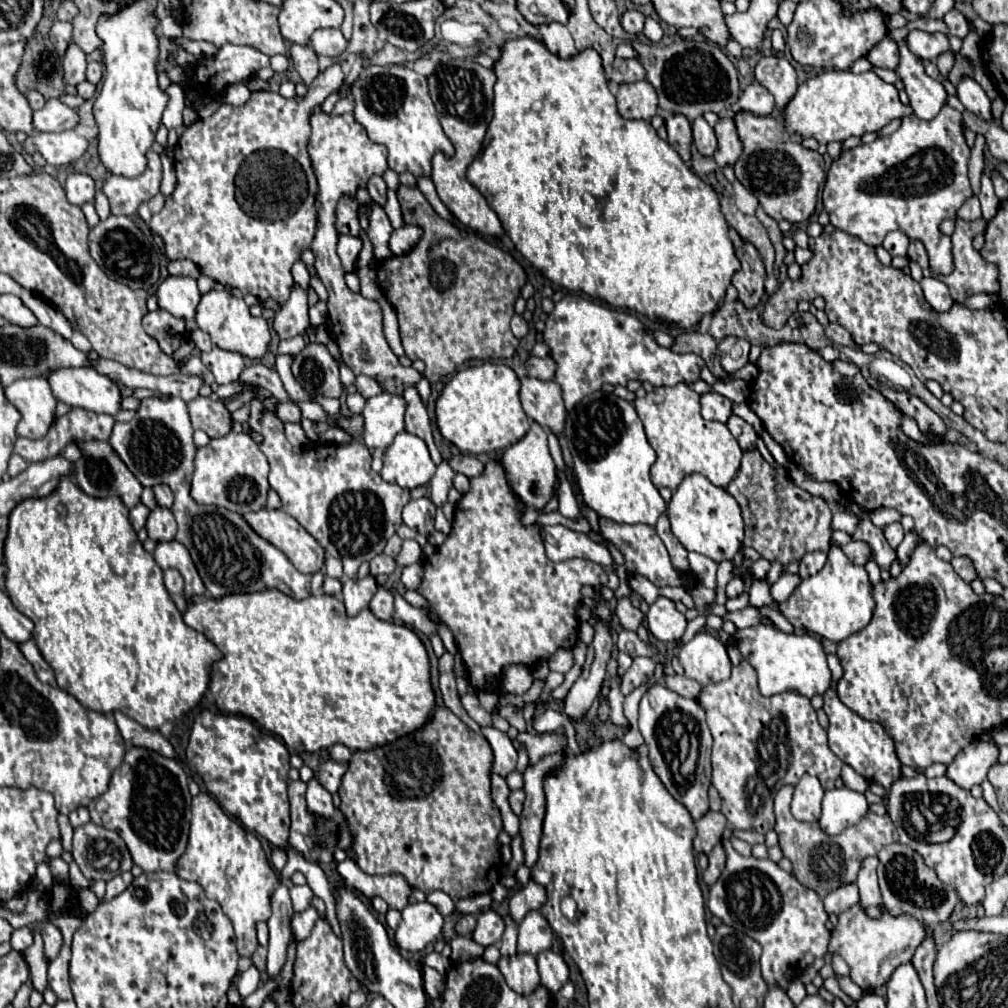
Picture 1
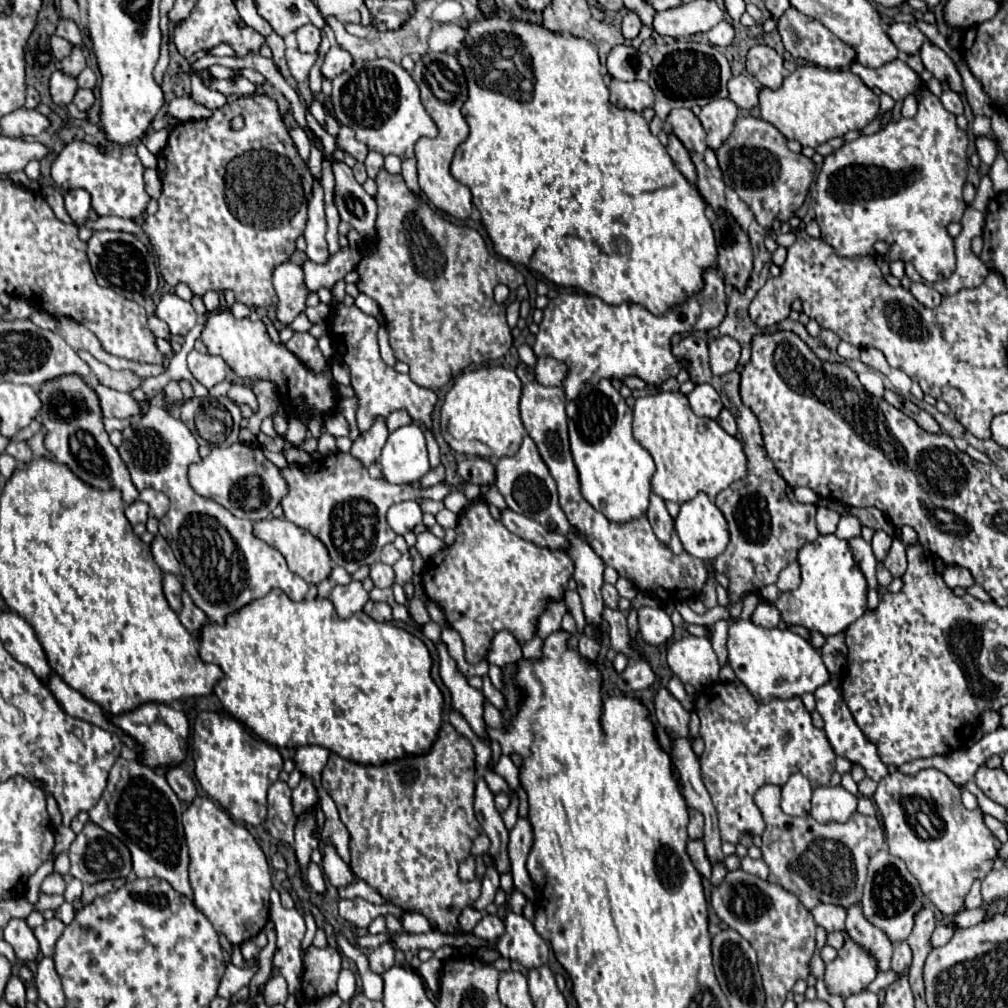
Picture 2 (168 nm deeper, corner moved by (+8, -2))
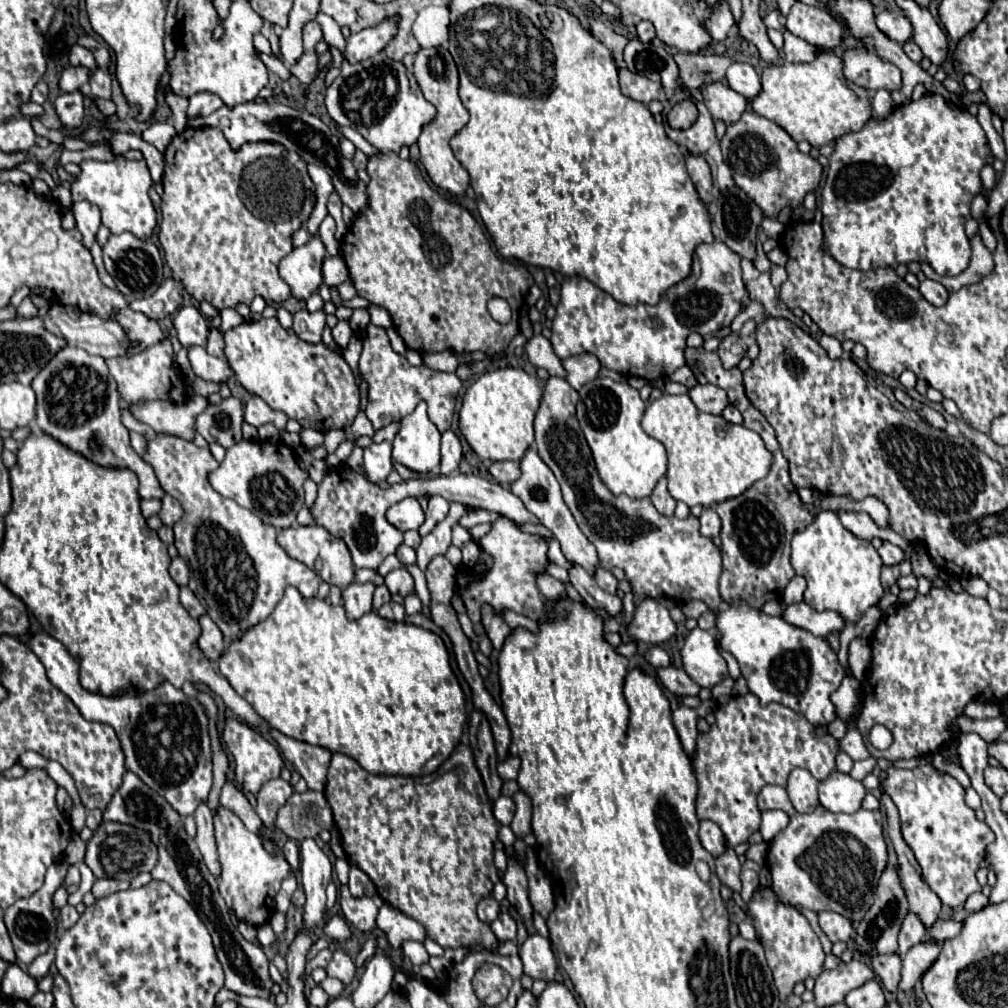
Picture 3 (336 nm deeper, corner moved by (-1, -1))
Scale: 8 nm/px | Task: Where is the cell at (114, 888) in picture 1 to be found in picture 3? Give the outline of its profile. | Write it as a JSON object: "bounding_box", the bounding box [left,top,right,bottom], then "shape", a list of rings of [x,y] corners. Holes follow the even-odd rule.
{"bounding_box":[92,879,118,899],"shape":[[[96,879],[94,887],[92,887],[92,893],[94,893],[96,899],[108,897],[108,895],[112,895],[116,891],[118,891],[118,881],[116,879]]]}

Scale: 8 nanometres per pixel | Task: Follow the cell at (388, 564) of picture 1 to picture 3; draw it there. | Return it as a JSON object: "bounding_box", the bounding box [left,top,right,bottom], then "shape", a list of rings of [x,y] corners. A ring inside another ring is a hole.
{"bounding_box":[386,567,414,597],"shape":[[[404,567],[394,569],[392,573],[386,575],[386,587],[390,589],[390,593],[398,593],[402,597],[408,597],[410,593],[414,593],[414,579]]]}

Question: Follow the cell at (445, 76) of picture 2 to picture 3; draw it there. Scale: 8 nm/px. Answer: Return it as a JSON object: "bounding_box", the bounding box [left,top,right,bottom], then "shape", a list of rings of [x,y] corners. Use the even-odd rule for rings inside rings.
{"bounding_box":[414,47,470,195],"shape":[[[434,47],[434,49],[420,49],[414,57],[414,77],[418,81],[420,91],[424,97],[436,107],[436,117],[422,127],[422,133],[418,137],[420,145],[420,161],[440,189],[446,189],[454,195],[462,195],[470,183],[470,177],[462,163],[454,157],[450,149],[450,139],[468,123],[468,111],[460,101],[458,95],[458,71],[454,65],[452,55],[444,47]]]}

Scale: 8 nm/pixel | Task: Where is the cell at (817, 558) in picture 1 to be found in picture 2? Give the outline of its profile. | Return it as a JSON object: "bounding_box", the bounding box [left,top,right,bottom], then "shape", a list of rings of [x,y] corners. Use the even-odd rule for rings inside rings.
{"bounding_box":[777,562,801,592],"shape":[[[793,562],[779,574],[777,586],[781,592],[789,592],[789,590],[795,590],[799,586],[799,582],[801,582],[801,570],[799,570],[799,564]]]}

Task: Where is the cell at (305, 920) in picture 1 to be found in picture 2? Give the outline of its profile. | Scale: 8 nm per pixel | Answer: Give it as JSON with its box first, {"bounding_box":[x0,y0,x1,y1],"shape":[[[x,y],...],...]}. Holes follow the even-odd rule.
{"bounding_box":[269,888,305,996],"shape":[[[272,888],[270,892],[269,917],[275,924],[277,932],[277,950],[273,958],[273,966],[279,968],[281,976],[287,980],[289,994],[299,996],[301,988],[301,940],[305,936],[305,920],[297,908],[283,908],[280,894]]]}

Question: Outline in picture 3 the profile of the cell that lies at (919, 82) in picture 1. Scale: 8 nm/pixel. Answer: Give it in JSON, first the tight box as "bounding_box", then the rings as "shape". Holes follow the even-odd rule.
{"bounding_box":[842,43,902,91],"shape":[[[862,43],[844,49],[842,67],[844,67],[844,77],[864,87],[866,91],[876,91],[876,89],[894,91],[902,83],[900,69],[894,63],[878,57],[874,51],[866,49]]]}

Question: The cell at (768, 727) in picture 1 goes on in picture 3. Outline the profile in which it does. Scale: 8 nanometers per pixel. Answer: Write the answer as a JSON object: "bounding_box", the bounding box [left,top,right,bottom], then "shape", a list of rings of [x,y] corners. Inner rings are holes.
{"bounding_box":[692,695,840,847],"shape":[[[734,695],[726,705],[716,709],[716,723],[708,733],[698,733],[692,767],[698,779],[696,815],[698,819],[714,821],[732,847],[748,841],[760,827],[760,809],[756,797],[768,783],[786,785],[794,767],[808,769],[818,781],[826,779],[834,769],[834,759],[840,753],[838,741],[832,735],[818,735],[804,715],[770,703],[762,707],[756,695]]]}

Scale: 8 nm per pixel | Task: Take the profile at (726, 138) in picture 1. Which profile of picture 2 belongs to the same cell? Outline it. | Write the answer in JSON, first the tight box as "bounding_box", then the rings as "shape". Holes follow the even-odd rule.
{"bounding_box":[699,100,739,150],"shape":[[[713,100],[701,110],[699,120],[707,132],[707,144],[711,150],[719,150],[733,130],[739,108],[731,100]]]}

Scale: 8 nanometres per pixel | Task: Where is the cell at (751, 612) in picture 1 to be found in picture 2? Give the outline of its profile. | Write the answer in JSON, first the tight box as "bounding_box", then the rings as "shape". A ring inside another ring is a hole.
{"bounding_box":[751,602,779,628],"shape":[[[759,602],[755,612],[751,614],[751,622],[763,628],[775,628],[779,624],[779,612],[769,602]]]}

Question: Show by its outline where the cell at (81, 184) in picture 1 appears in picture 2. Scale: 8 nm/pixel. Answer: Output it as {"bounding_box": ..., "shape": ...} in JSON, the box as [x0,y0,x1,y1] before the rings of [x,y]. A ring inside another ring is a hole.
{"bounding_box":[65,190,91,226],"shape":[[[67,190],[65,192],[65,208],[67,208],[67,214],[73,218],[73,222],[77,226],[81,226],[87,216],[89,216],[89,210],[91,210],[91,196],[87,190]]]}

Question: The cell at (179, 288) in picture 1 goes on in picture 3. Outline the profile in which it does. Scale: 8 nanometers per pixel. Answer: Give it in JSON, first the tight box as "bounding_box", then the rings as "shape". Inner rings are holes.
{"bounding_box":[174,305,208,349],"shape":[[[192,305],[180,307],[180,311],[176,311],[174,327],[178,331],[178,341],[186,349],[190,349],[194,345],[204,347],[208,341],[208,323],[202,317],[202,313]]]}

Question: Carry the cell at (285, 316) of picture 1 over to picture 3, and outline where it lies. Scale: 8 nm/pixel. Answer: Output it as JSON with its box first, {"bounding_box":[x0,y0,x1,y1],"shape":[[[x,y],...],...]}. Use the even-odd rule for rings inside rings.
{"bounding_box":[280,233,324,299],"shape":[[[316,233],[306,245],[296,247],[280,261],[280,277],[290,285],[294,297],[308,299],[320,287],[324,255],[324,243]]]}

